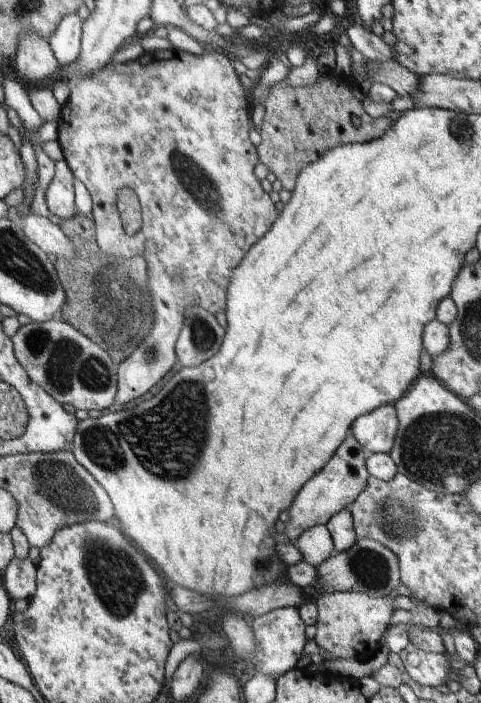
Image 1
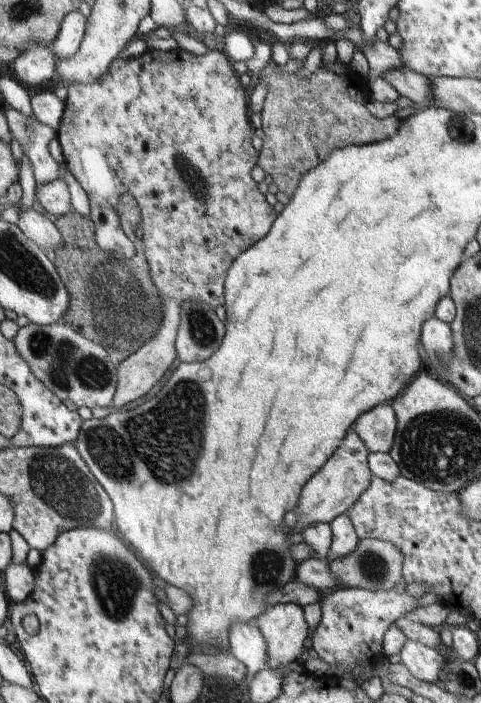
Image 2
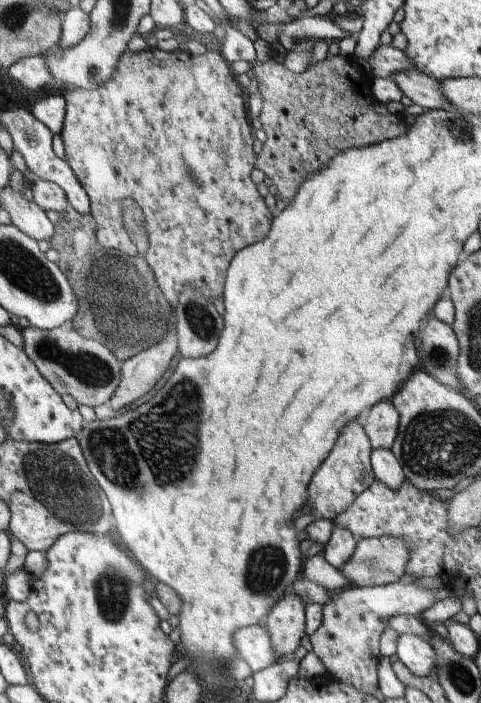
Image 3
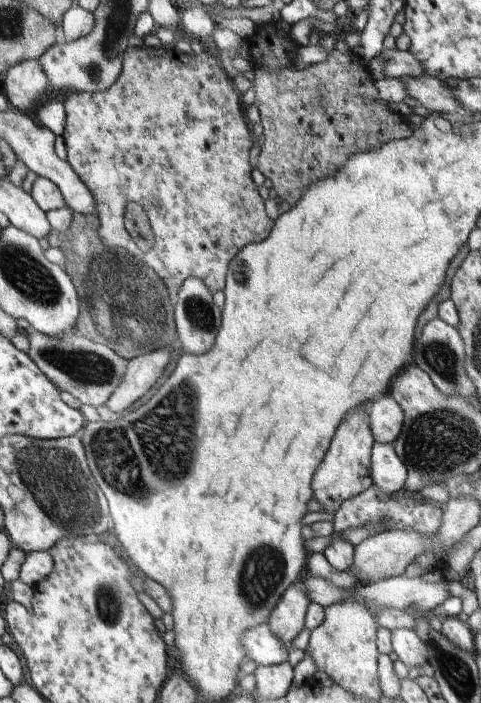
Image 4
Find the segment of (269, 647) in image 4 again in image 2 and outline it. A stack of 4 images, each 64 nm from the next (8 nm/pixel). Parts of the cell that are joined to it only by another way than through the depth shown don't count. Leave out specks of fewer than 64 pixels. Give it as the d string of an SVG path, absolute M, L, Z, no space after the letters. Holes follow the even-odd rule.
M235 624L231 626L229 654L235 656L245 668L247 676L255 676L259 670L269 668L267 662L267 644L263 634L253 624Z

